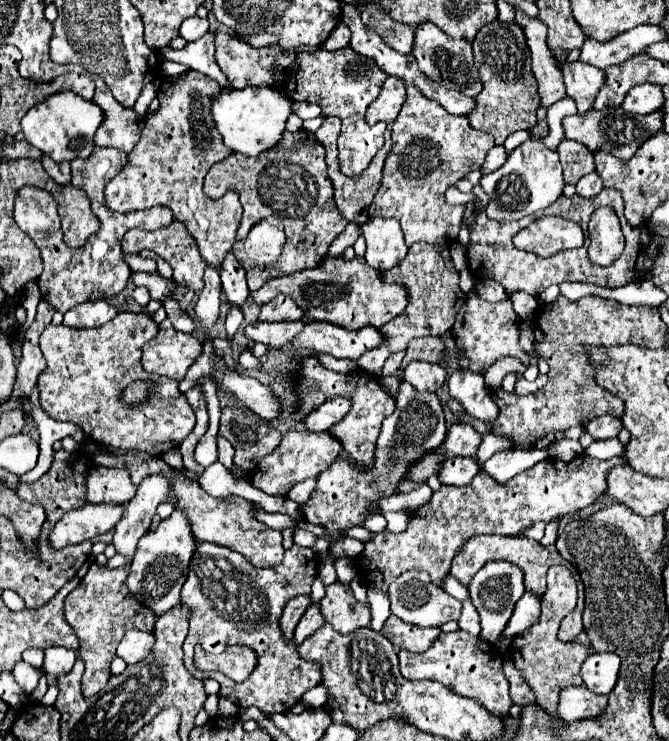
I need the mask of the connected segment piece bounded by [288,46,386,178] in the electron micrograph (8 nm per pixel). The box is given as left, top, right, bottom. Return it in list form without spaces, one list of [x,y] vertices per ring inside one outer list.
[[[350,46],[334,52],[326,52],[322,48],[314,52],[300,52],[292,68],[288,68],[288,96],[292,100],[318,102],[324,116],[338,116],[342,120],[338,162],[340,170],[350,178],[360,176],[366,170],[366,166],[372,162],[376,152],[384,146],[386,124],[370,126],[364,118],[366,108],[380,94],[384,80],[386,74],[378,68],[376,60],[358,54]]]

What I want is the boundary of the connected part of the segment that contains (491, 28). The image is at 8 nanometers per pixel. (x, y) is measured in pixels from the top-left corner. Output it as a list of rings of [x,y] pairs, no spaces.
[[[494,20],[486,24],[476,34],[474,42],[474,66],[480,72],[480,80],[484,90],[476,96],[478,108],[470,112],[470,126],[494,136],[496,144],[504,144],[504,140],[516,130],[530,130],[536,126],[536,108],[540,106],[538,82],[532,74],[530,52],[524,40],[524,32],[518,24],[508,24],[502,20]]]

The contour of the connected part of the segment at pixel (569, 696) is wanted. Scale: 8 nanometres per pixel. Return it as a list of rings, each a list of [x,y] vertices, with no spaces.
[[[568,686],[560,690],[558,700],[558,716],[566,722],[596,718],[604,712],[608,698],[588,690],[586,686]]]

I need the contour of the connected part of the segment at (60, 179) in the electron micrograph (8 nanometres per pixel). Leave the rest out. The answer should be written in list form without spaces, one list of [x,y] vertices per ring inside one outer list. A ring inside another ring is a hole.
[[[44,156],[42,158],[42,166],[44,166],[44,170],[50,174],[50,178],[54,182],[58,182],[58,184],[68,184],[70,182],[70,164],[68,162],[56,164],[48,156]]]

